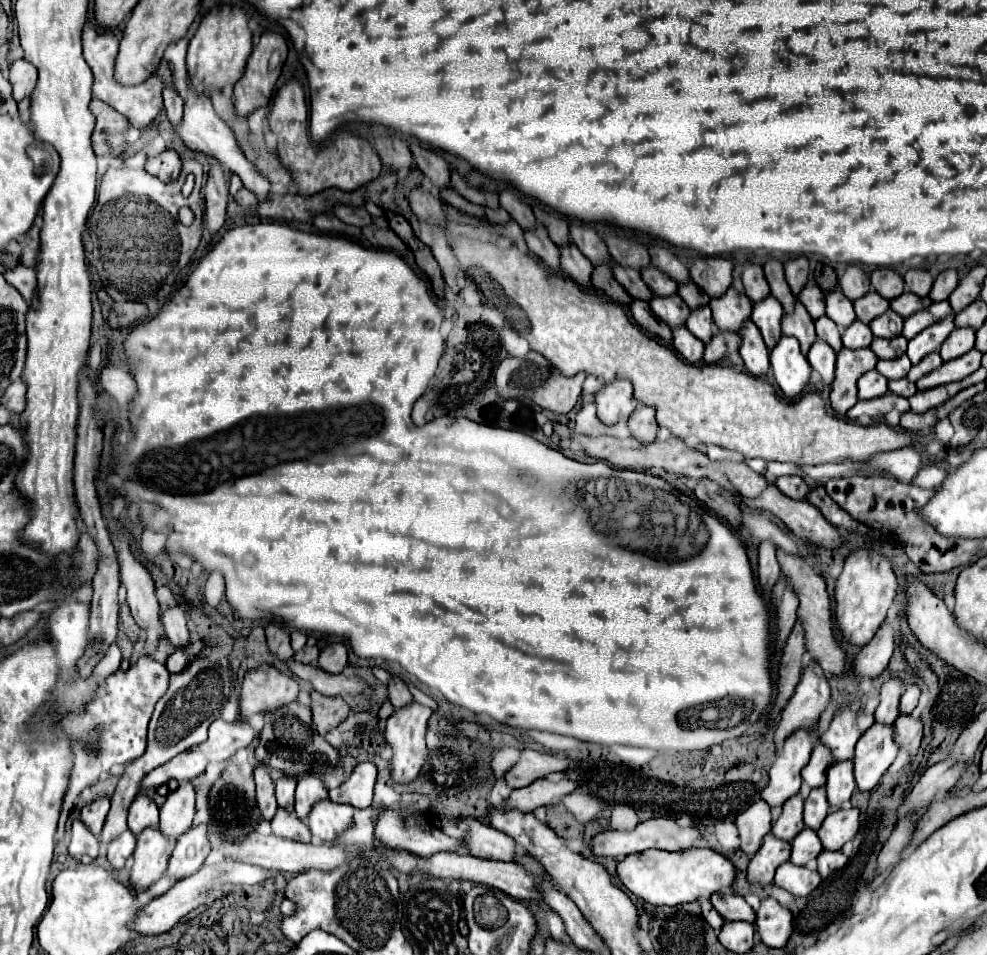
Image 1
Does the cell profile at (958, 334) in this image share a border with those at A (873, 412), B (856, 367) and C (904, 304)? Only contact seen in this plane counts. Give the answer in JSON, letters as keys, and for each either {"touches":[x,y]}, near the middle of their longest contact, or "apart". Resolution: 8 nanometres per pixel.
{"A":"apart","B":"apart","C":"apart"}

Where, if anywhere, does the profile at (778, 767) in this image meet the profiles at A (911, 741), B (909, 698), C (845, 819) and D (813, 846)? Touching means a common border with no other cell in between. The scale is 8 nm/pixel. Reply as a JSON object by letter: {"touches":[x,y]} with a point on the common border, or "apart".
{"A":"apart","B":"apart","C":"apart","D":"apart"}

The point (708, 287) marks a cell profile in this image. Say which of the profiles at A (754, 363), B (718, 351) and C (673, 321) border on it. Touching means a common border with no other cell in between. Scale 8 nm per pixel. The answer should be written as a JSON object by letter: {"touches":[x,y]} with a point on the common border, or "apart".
{"A":"apart","B":"apart","C":"apart"}

